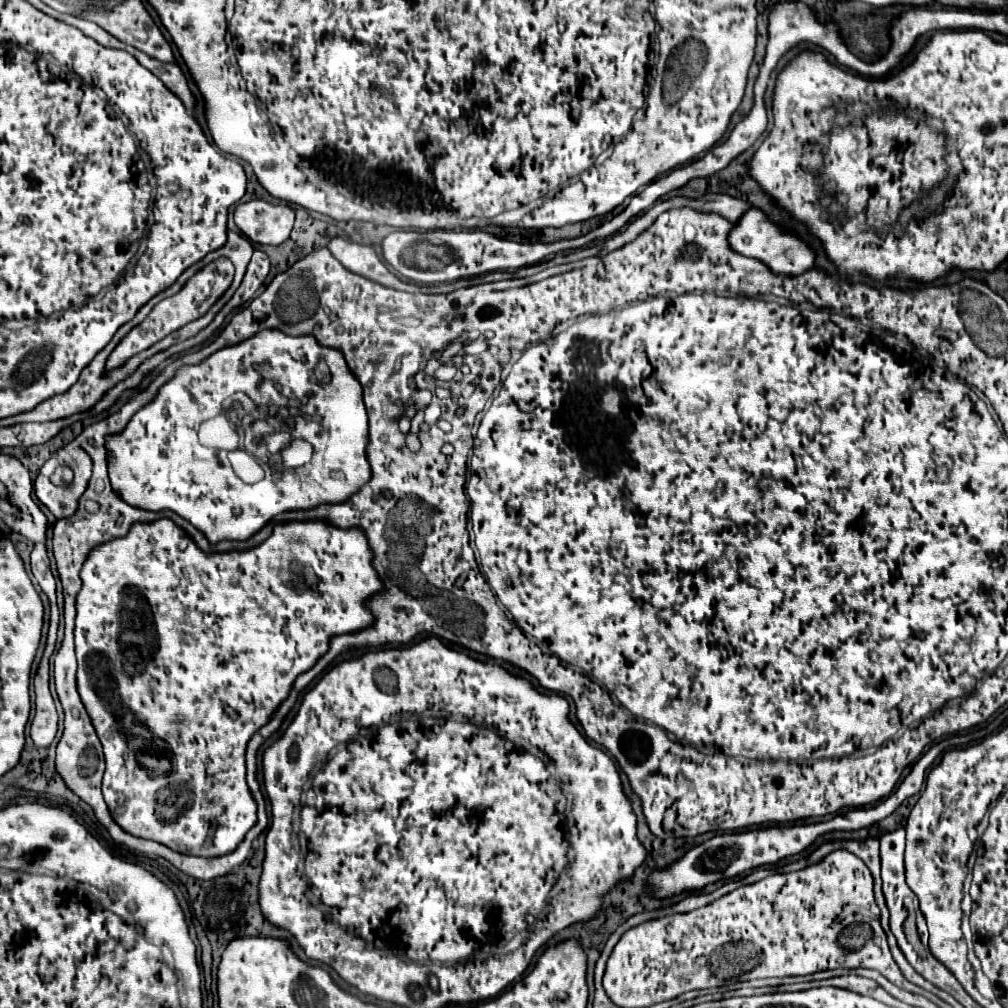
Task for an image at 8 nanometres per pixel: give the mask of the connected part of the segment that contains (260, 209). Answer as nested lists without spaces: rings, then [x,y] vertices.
[[[265,200],[243,202],[235,208],[235,224],[257,244],[283,244],[291,234],[293,220],[295,214],[289,206],[269,204]]]

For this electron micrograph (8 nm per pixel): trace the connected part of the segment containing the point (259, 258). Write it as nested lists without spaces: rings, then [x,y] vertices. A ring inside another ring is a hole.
[[[255,250],[255,252],[253,252],[253,258],[251,258],[251,264],[249,264],[249,268],[247,268],[247,272],[263,274],[263,282],[265,282],[267,274],[269,274],[269,266],[271,266],[271,264],[269,264],[267,254],[261,252],[261,250]]]

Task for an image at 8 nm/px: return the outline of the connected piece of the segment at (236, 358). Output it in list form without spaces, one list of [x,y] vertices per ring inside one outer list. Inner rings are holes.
[[[259,332],[259,336],[255,338],[259,338],[259,342],[251,338],[245,340],[243,344],[219,350],[225,354],[211,354],[203,364],[181,368],[177,376],[159,390],[155,400],[145,408],[141,408],[131,418],[131,422],[125,426],[121,434],[107,438],[107,448],[111,452],[109,456],[111,486],[117,488],[117,492],[127,504],[151,512],[169,508],[179,516],[183,516],[185,520],[189,520],[211,542],[247,540],[249,536],[253,536],[253,532],[261,530],[277,514],[285,512],[285,508],[313,508],[323,502],[339,504],[339,500],[347,500],[351,492],[359,490],[371,478],[371,468],[365,458],[369,428],[367,428],[367,414],[363,406],[363,390],[357,384],[355,376],[347,370],[343,354],[339,350],[323,348],[321,344],[315,344],[313,336]],[[235,392],[243,392],[257,406],[273,405],[287,408],[292,406],[293,401],[297,401],[301,414],[305,416],[305,440],[311,442],[315,448],[313,462],[309,462],[301,470],[283,474],[277,482],[273,480],[273,476],[265,476],[257,484],[245,484],[231,470],[227,462],[227,454],[215,454],[213,448],[203,448],[197,440],[199,424],[207,418],[217,416],[223,400]],[[309,416],[319,416],[321,422],[313,422],[315,418]]]

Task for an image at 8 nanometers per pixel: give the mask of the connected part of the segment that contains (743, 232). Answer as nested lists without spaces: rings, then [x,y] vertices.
[[[749,208],[747,212],[743,212],[743,216],[735,222],[733,230],[727,236],[731,250],[735,250],[741,256],[747,258],[755,258],[763,264],[767,264],[767,268],[773,274],[785,274],[785,276],[801,276],[803,272],[807,272],[813,262],[815,262],[815,252],[803,242],[799,240],[795,234],[789,234],[785,230],[781,230],[779,226],[775,226],[761,210],[757,208]]]

